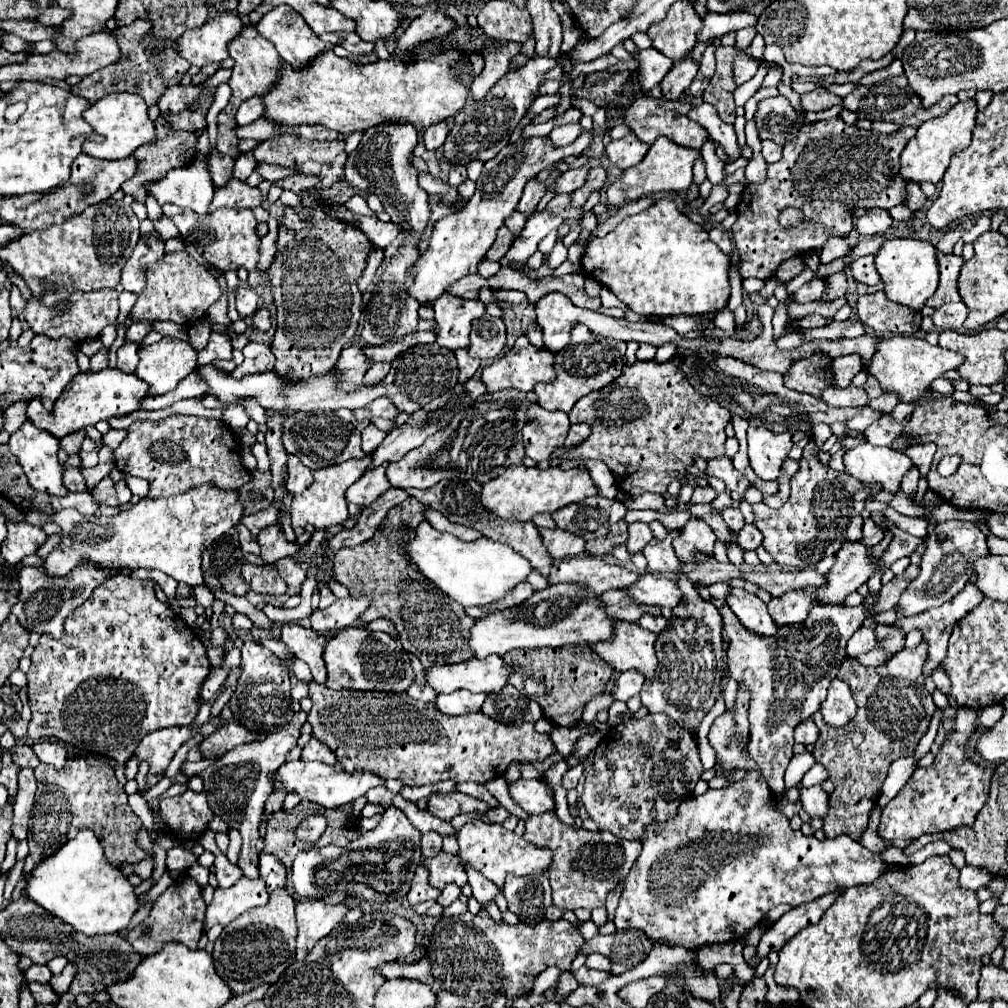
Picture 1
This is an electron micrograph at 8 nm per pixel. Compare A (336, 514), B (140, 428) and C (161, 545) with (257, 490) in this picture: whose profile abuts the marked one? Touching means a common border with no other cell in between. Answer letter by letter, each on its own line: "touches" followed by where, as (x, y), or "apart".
A: apart
B: touches (248, 482)
C: touches (241, 503)

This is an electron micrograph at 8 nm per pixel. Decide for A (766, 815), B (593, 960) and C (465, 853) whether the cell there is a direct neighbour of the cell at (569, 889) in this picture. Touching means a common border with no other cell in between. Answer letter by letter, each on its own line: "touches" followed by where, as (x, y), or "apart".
A: touches (634, 862)
B: apart
C: touches (541, 847)

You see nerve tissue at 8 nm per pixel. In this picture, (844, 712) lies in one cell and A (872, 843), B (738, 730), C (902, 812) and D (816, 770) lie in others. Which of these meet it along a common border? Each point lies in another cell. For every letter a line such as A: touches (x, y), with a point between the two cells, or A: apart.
A: apart
B: apart
C: apart
D: apart

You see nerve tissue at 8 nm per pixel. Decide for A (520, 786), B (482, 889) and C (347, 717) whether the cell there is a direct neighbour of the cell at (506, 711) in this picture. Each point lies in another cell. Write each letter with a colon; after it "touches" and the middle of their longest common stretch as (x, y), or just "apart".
A: apart
B: apart
C: touches (504, 723)

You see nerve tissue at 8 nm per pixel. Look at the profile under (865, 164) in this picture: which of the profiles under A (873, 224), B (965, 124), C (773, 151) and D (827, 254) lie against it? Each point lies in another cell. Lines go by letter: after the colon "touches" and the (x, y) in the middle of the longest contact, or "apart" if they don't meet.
A: touches (878, 207)
B: touches (900, 154)
C: touches (779, 159)
D: touches (829, 239)

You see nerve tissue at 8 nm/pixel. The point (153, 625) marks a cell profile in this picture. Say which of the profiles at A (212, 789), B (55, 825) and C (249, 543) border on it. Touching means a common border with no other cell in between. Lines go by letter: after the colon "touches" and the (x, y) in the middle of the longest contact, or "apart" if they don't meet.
A: apart
B: touches (100, 756)
C: apart

